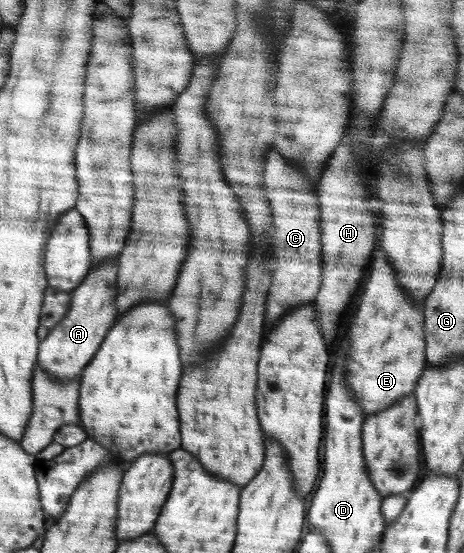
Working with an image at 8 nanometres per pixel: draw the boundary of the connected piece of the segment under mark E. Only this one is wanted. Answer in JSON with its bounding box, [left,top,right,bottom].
[346,250,426,415]

